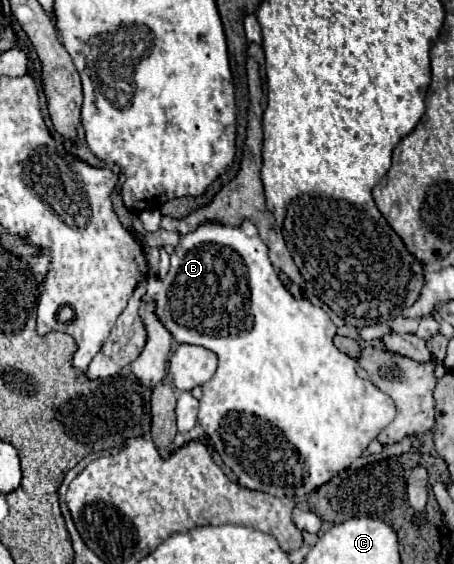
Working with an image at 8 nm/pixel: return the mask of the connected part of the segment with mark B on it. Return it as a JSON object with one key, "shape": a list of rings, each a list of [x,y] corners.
{"shape":[[[244,220],[244,222],[240,222],[238,226],[226,226],[226,224],[220,224],[220,222],[202,222],[194,232],[188,232],[188,234],[184,234],[182,238],[180,238],[180,244],[174,248],[174,252],[170,254],[170,270],[168,270],[168,274],[164,276],[164,278],[158,278],[158,276],[150,276],[148,278],[148,288],[146,288],[146,294],[142,296],[142,302],[148,302],[148,300],[154,300],[156,302],[156,316],[160,318],[160,322],[162,322],[162,326],[172,334],[172,338],[180,344],[180,342],[186,342],[186,344],[196,344],[196,346],[202,346],[202,348],[208,348],[208,350],[212,350],[216,356],[218,356],[218,370],[216,370],[216,374],[214,374],[214,378],[212,380],[208,380],[204,386],[202,386],[202,398],[200,398],[200,410],[198,410],[198,424],[202,426],[202,430],[204,430],[204,434],[214,442],[214,448],[216,448],[216,452],[220,454],[220,458],[222,458],[222,462],[228,466],[228,468],[232,468],[232,472],[240,478],[240,486],[244,486],[244,488],[250,488],[250,490],[262,490],[262,492],[266,492],[266,494],[272,494],[272,496],[290,496],[290,498],[302,498],[304,494],[310,494],[312,490],[316,490],[316,488],[320,488],[322,484],[326,484],[330,478],[334,478],[338,472],[342,472],[342,470],[346,470],[356,458],[360,458],[360,454],[366,450],[366,446],[380,434],[380,430],[384,430],[390,422],[392,422],[392,418],[396,416],[396,408],[394,408],[394,402],[392,402],[392,398],[388,396],[388,394],[384,394],[382,390],[378,390],[376,386],[372,386],[370,384],[370,380],[364,380],[364,378],[360,378],[358,374],[356,374],[356,360],[352,360],[350,356],[346,356],[344,352],[340,352],[334,344],[332,344],[332,338],[334,338],[334,334],[336,334],[336,326],[332,324],[332,320],[330,320],[330,316],[322,310],[322,308],[318,308],[318,306],[314,306],[310,300],[294,300],[292,298],[292,294],[282,286],[282,282],[278,280],[278,274],[274,272],[274,266],[272,266],[272,262],[270,262],[270,258],[268,258],[268,248],[266,248],[266,244],[260,240],[260,236],[258,236],[258,230],[256,230],[256,226],[250,222],[250,220]]]}

